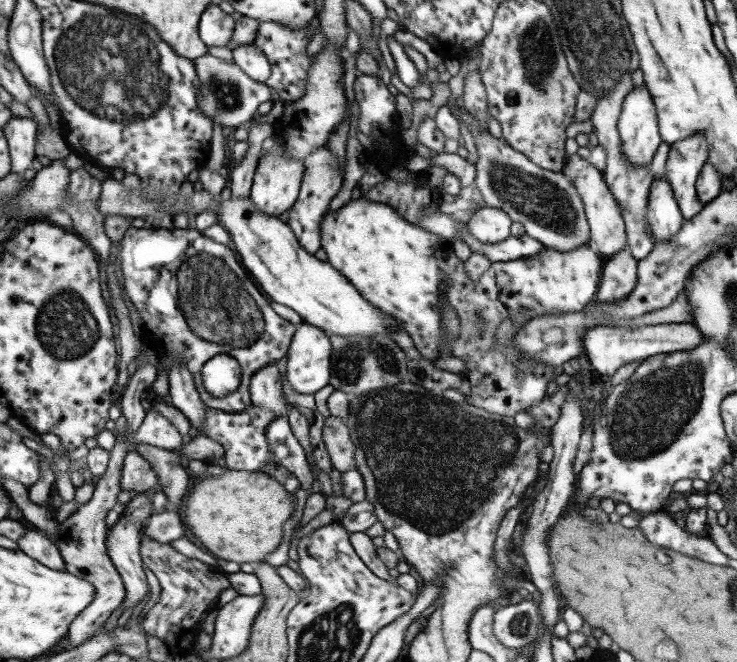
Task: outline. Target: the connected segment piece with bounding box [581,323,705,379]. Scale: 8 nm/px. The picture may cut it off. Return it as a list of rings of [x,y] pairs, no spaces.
[[[666,323],[644,325],[643,327],[600,326],[586,328],[582,335],[584,357],[587,364],[595,371],[595,376],[609,379],[620,367],[632,361],[642,361],[652,355],[688,350],[698,346],[705,338],[698,327],[692,323]]]

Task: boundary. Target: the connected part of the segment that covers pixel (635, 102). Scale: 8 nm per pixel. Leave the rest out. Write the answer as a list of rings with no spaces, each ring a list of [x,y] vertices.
[[[645,84],[636,86],[627,92],[622,101],[620,118],[618,118],[618,135],[620,135],[620,143],[622,143],[622,153],[628,157],[628,161],[634,167],[650,165],[663,141],[660,137],[660,129],[658,129],[654,101]]]

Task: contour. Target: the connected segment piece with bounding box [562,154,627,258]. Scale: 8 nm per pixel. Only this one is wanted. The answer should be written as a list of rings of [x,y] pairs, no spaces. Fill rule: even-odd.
[[[575,154],[568,158],[562,172],[574,184],[579,196],[582,198],[584,212],[590,227],[590,236],[595,242],[598,253],[603,258],[620,253],[627,246],[625,220],[619,205],[606,185],[602,171],[590,164],[588,160],[584,160]]]

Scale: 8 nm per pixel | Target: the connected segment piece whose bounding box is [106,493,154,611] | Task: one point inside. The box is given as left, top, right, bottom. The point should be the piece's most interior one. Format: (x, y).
(123, 542)

